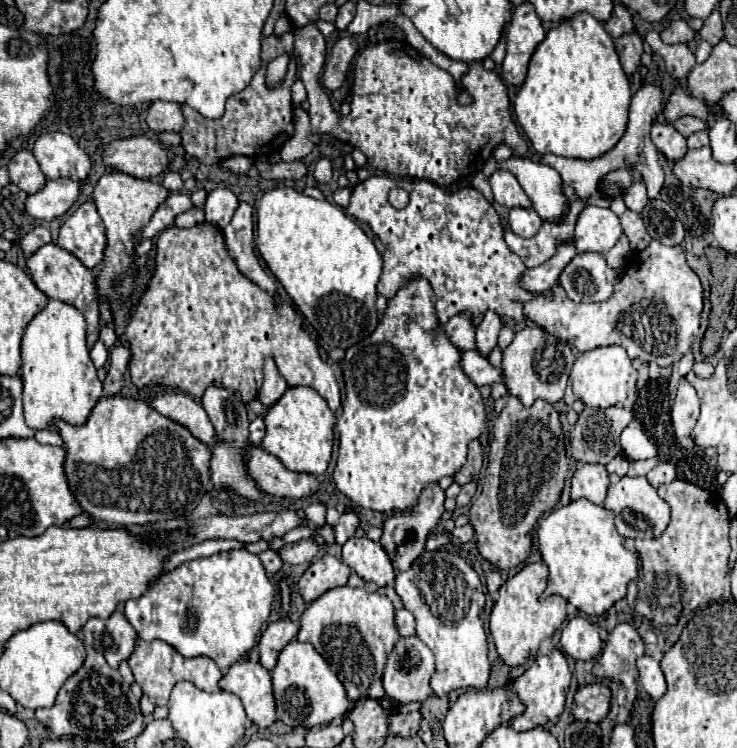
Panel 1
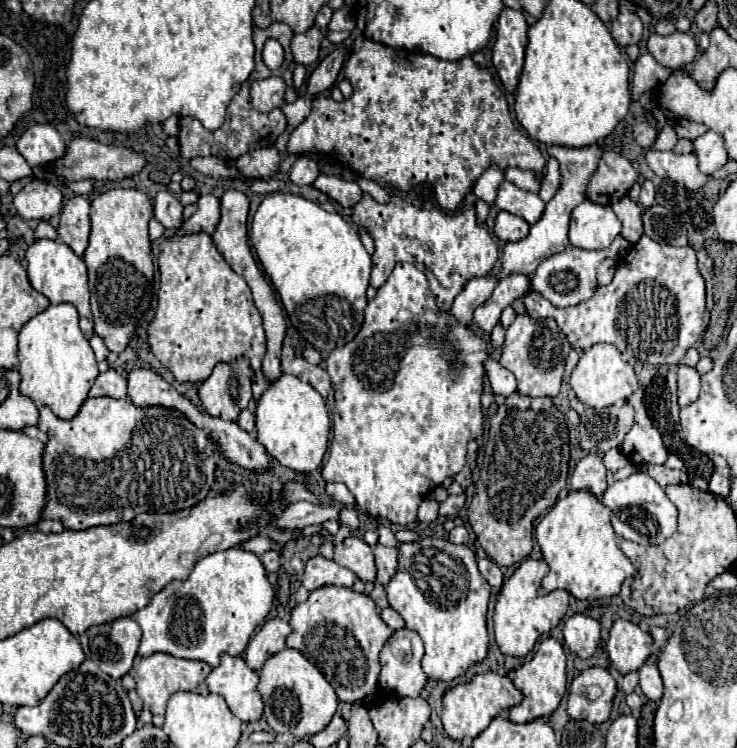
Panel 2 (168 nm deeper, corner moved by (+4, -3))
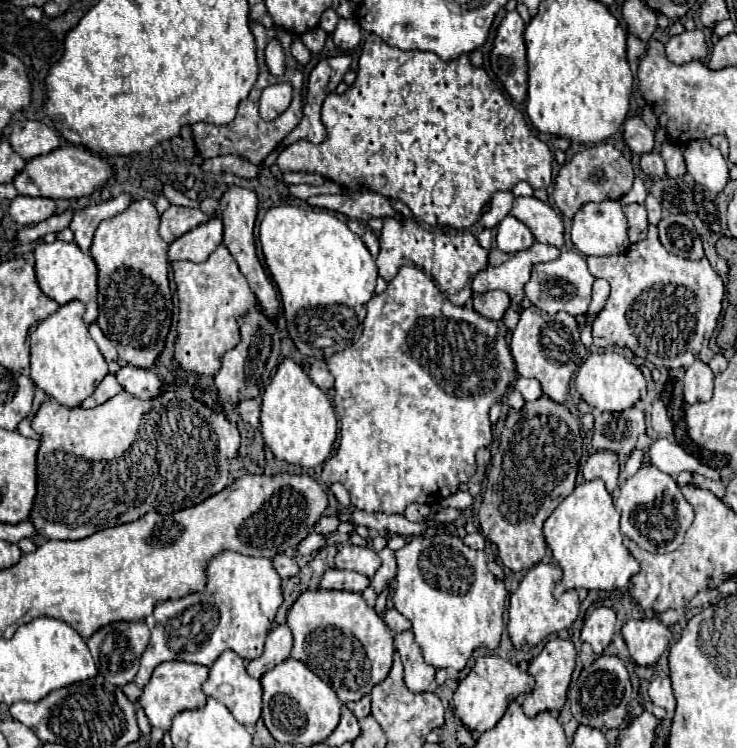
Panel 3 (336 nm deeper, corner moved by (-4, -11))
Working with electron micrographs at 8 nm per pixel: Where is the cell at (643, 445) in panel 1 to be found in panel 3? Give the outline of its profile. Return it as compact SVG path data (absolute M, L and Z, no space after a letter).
M656 439L650 445L648 457L650 457L652 465L656 465L660 471L674 475L674 477L682 471L690 471L690 473L700 473L704 477L720 479L716 469L704 465L698 457L686 453L678 443L670 443L668 439Z

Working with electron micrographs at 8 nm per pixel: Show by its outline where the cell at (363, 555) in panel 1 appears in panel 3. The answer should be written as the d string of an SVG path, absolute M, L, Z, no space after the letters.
M346 545L338 551L334 557L334 567L336 569L350 569L358 571L366 577L374 577L374 573L380 567L380 557L372 547L356 547L356 545Z

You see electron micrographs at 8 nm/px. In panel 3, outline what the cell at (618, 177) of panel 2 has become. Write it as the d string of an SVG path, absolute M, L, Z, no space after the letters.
M598 143L576 153L570 161L562 165L556 175L552 197L564 217L574 217L574 213L588 201L600 203L604 199L620 199L632 189L632 181L632 163L612 143Z

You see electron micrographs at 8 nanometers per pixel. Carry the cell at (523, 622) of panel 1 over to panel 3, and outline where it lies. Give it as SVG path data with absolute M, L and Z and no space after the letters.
M538 563L534 567L530 567L530 571L520 581L518 589L510 595L508 633L510 633L510 639L514 645L520 647L522 643L528 643L530 647L534 647L540 641L544 641L548 635L568 629L576 621L578 609L580 609L578 591L572 589L572 591L562 593L560 597L554 597L554 587L560 579L562 579L562 569L558 565Z

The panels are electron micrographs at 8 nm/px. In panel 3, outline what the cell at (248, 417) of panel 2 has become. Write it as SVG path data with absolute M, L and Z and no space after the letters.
M246 399L238 403L238 413L244 421L248 421L252 427L260 425L260 401L258 399Z

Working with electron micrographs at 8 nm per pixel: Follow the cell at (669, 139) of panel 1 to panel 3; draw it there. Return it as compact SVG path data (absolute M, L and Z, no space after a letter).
M632 115L624 121L624 141L632 153L648 153L654 147L654 133L644 125L640 115Z

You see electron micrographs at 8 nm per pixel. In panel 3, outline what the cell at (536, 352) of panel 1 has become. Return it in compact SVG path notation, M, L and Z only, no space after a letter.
M530 305L528 309L522 309L520 321L516 329L512 331L510 349L518 367L518 375L538 379L542 383L544 395L556 403L566 401L570 379L574 371L582 365L588 353L588 349L580 341L580 329L578 329L576 317L568 313L550 315L550 313L540 311L534 305Z

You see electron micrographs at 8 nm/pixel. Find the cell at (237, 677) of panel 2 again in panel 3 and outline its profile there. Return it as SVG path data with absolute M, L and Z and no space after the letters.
M232 649L224 651L214 665L208 669L208 679L202 685L202 691L206 693L206 697L214 697L216 701L224 703L230 713L234 715L236 721L240 721L242 725L254 725L260 719L262 713L262 685L258 679L250 677L246 673L244 667L244 659L240 655L236 655Z

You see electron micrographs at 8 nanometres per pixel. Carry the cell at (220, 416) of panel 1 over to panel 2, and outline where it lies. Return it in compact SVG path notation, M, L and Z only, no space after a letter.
M238 359L230 365L216 365L212 375L200 385L198 397L208 415L224 421L236 421L252 399L248 361Z

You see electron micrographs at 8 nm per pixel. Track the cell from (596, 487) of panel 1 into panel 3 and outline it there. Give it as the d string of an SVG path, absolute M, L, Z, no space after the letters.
M596 451L588 457L582 473L586 481L602 479L606 483L606 489L612 493L618 487L618 473L620 473L618 455L612 451Z

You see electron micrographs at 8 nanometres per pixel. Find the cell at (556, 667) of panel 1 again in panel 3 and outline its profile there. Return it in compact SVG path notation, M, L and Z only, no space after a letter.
M550 639L542 653L538 657L534 657L530 661L530 667L528 667L528 673L536 679L536 685L530 693L524 695L524 701L522 701L522 707L526 711L526 715L538 715L542 711L560 711L562 705L566 703L566 691L568 691L568 685L570 685L570 677L572 677L572 671L574 671L574 663L576 663L576 649L574 649L574 643L568 641L568 639Z

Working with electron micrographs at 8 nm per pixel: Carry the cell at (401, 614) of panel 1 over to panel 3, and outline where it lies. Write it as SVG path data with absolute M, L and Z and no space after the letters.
M396 609L386 611L386 615L384 615L384 623L386 623L392 631L396 631L396 633L406 631L406 629L410 629L410 627L412 627L412 625L410 625L410 621L408 621L402 613L398 613Z

